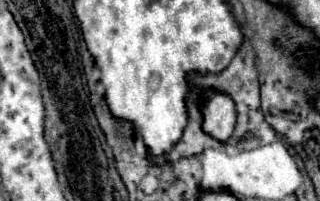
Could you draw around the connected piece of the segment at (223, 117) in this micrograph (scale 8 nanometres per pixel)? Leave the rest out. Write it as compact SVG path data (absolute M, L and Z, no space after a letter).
M212 94L208 102L204 102L204 130L212 134L216 140L226 142L232 138L236 126L236 110L232 98L226 94Z

